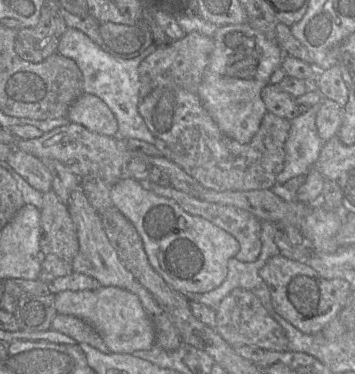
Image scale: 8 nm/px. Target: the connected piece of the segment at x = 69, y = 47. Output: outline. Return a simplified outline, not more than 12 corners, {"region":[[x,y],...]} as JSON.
{"region":[[68,28],[57,52],[74,60],[83,93],[102,99],[118,136],[155,144],[138,111],[140,63]]}

